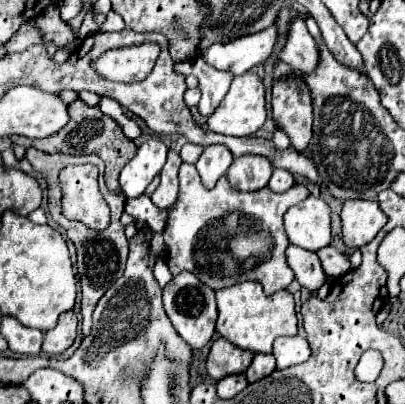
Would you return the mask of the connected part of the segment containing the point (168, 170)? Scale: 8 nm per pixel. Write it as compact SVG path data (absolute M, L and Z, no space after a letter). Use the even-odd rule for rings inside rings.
M169 150L167 162L165 162L165 166L161 170L161 184L157 186L157 190L151 196L155 206L169 208L175 202L177 192L179 192L179 184L177 184L177 170L179 170L179 166L181 166L179 154Z

